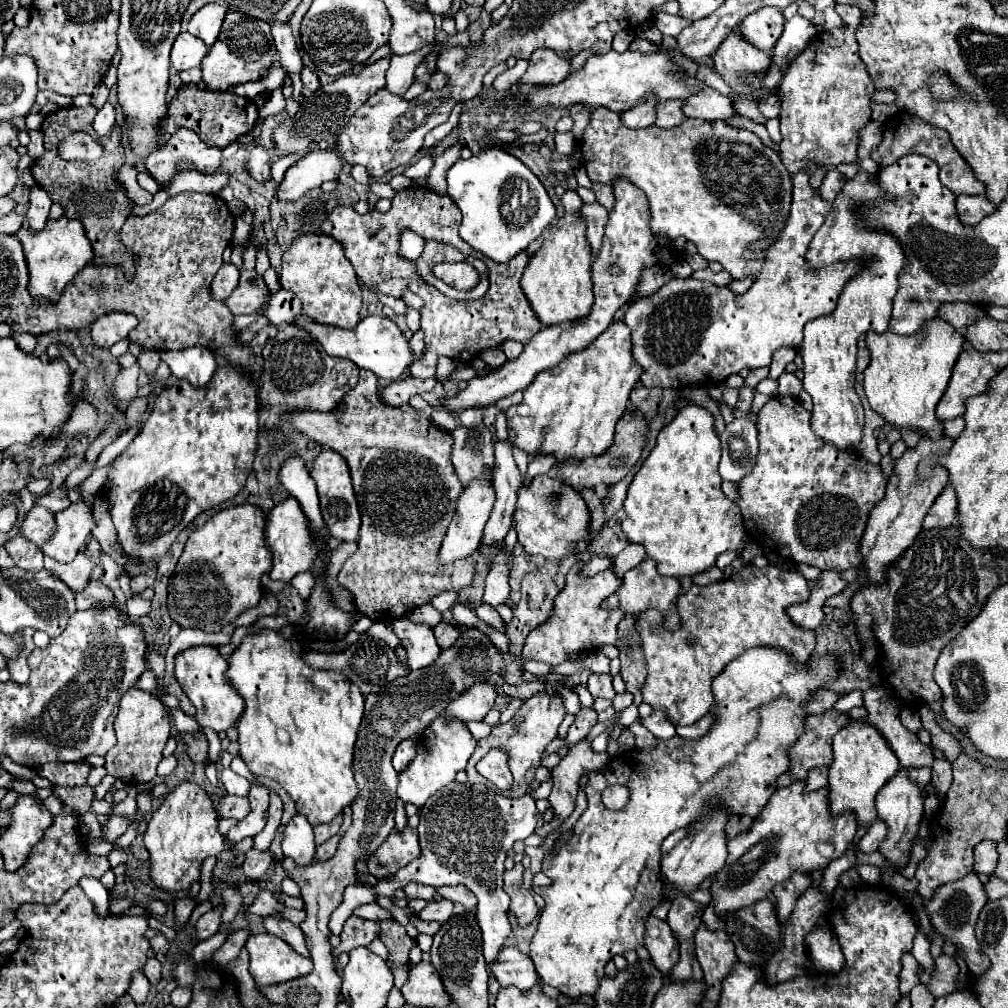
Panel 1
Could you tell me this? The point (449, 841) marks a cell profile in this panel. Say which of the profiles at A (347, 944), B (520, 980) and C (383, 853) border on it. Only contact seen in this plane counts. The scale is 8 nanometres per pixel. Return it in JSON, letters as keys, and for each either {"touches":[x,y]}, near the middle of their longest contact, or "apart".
{"A":{"touches":[343,924]},"B":{"touches":[496,958]},"C":{"touches":[408,862]}}

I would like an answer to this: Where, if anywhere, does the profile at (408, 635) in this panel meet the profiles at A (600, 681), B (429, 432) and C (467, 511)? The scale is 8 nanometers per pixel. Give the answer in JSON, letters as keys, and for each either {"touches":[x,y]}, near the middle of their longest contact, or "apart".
{"A":"apart","B":{"touches":[397,617]},"C":"apart"}

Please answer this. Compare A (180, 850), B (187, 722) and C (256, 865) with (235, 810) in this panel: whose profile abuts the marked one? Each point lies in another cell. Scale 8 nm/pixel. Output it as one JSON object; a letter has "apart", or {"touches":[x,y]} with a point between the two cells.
{"A":{"touches":[213,806]},"B":"apart","C":"apart"}

